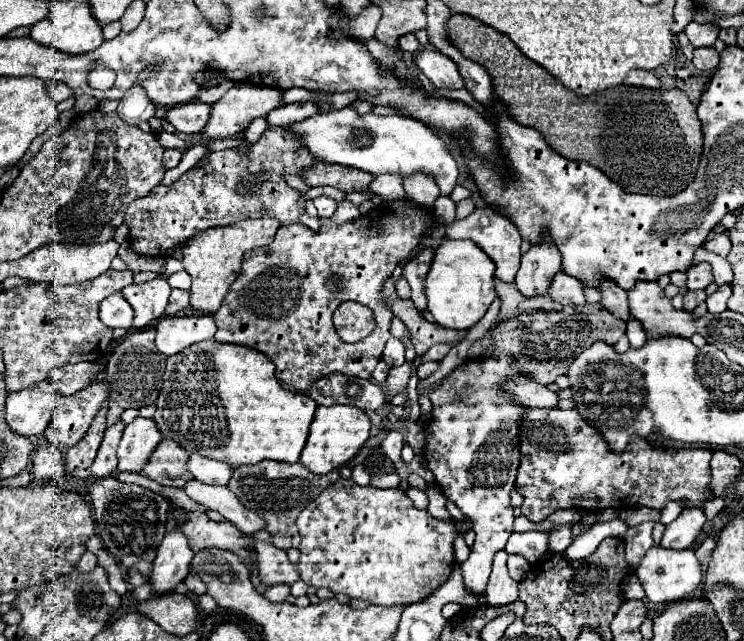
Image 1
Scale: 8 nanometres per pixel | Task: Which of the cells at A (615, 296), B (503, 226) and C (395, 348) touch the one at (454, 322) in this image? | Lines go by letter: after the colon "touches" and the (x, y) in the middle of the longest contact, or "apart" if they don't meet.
A: apart
B: touches (479, 248)
C: apart

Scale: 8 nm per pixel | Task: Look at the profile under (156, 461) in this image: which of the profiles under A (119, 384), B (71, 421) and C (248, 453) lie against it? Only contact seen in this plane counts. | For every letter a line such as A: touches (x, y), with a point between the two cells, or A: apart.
A: apart
B: apart
C: touches (177, 444)

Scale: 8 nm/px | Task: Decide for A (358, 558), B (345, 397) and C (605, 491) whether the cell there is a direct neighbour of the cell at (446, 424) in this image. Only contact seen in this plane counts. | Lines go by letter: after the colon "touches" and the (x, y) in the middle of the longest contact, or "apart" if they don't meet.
A: touches (470, 521)
B: apart
C: touches (519, 447)

